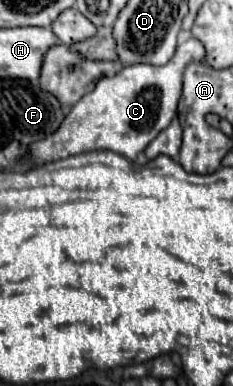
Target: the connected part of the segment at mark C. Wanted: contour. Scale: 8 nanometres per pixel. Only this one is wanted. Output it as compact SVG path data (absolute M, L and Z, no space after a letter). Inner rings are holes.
M196 38L182 42L176 56L164 66L134 64L110 78L100 78L96 88L80 98L54 134L30 146L28 160L44 164L92 150L110 150L134 160L176 116L176 104L182 92L182 72L190 62L204 62L204 46Z

